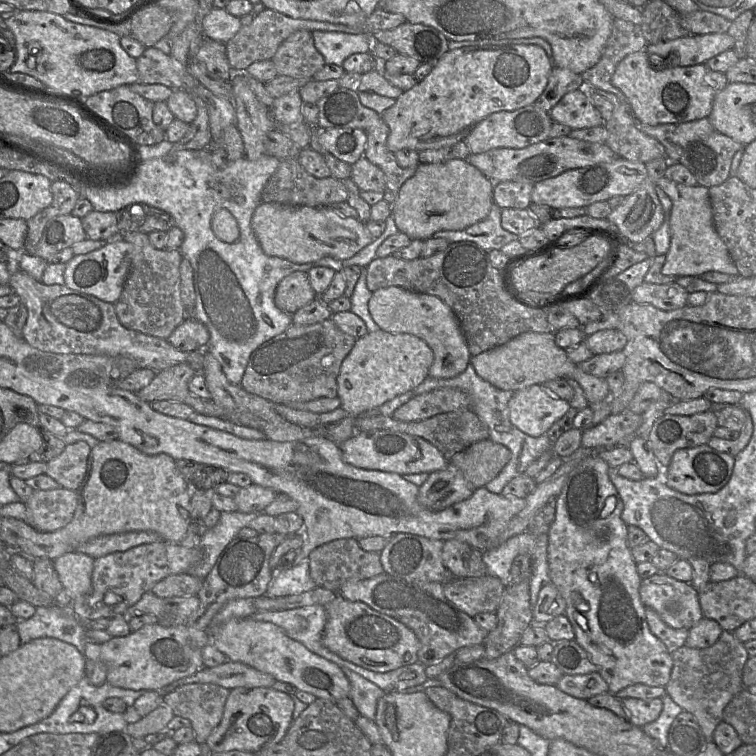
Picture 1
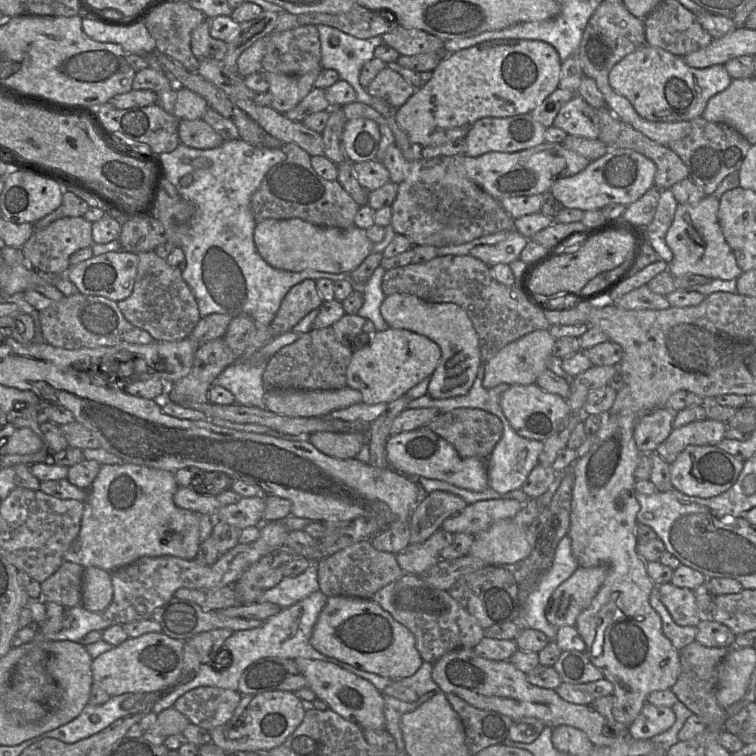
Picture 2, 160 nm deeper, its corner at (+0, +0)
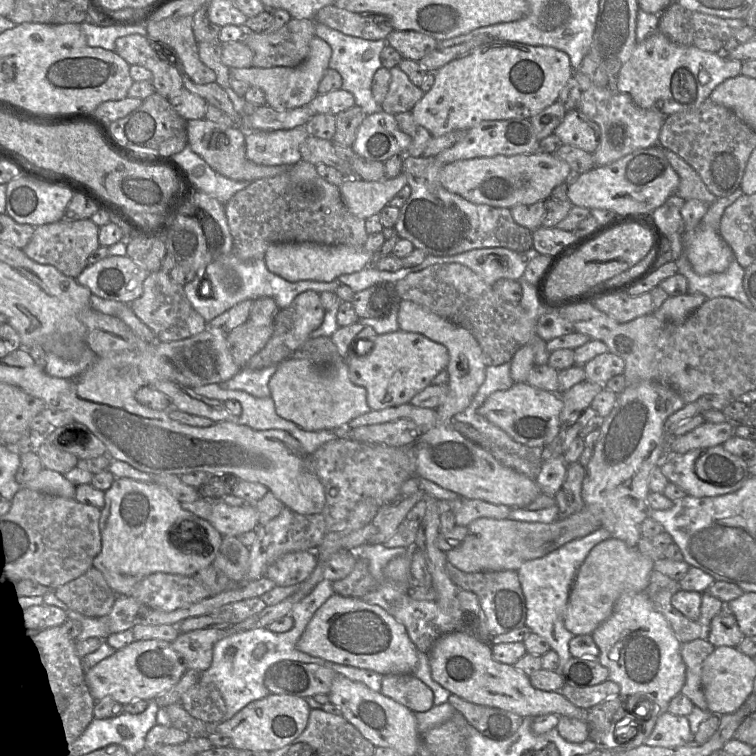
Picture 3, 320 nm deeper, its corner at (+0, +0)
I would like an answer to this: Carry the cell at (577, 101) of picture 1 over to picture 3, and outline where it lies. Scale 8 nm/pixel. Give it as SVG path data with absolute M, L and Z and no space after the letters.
M579 109L566 112L562 122L553 132L562 142L592 154L599 144L598 125Z

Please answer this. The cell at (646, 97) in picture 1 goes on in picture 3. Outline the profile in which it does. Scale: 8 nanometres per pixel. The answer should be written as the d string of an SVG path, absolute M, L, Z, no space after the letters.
M655 31L643 41L637 42L619 69L616 91L629 95L640 108L656 110L668 116L698 107L719 84L741 75L741 66L740 60L676 44Z

